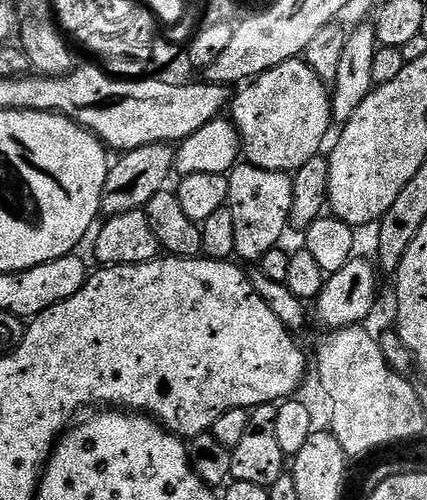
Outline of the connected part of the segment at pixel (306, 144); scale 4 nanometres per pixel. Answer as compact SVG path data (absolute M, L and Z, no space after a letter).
M297 59L282 63L245 84L240 91L237 97L235 94L231 98L230 120L240 133L242 157L247 164L262 167L266 171L291 175L310 159L321 156L323 149L320 148L324 145L324 136L327 135L328 128L333 128L334 125L330 89L325 82L318 79L318 75L314 75L314 71L310 71L306 62Z

